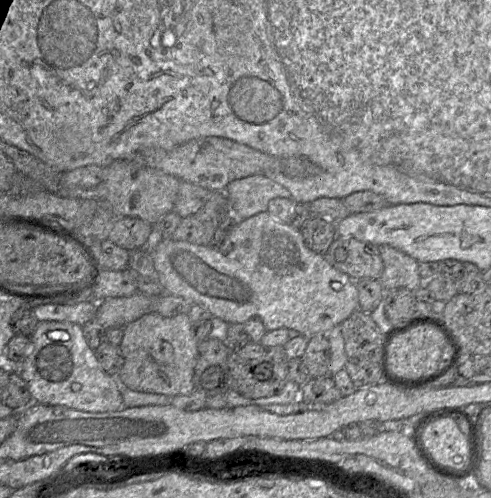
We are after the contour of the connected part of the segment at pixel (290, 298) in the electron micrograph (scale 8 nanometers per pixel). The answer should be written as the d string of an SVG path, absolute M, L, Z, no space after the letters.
M267 211L238 221L218 246L196 245L168 238L161 239L150 254L163 294L183 297L228 324L244 324L252 318L258 318L266 331L285 328L305 336L326 335L359 310L355 281L331 266L323 254L310 250L305 245L300 230L276 220Z

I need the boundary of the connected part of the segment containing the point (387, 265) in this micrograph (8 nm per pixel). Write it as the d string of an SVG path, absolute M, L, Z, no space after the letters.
M388 245L378 246L378 249L384 264L378 281L384 291L407 289L414 292L424 285L418 261Z

